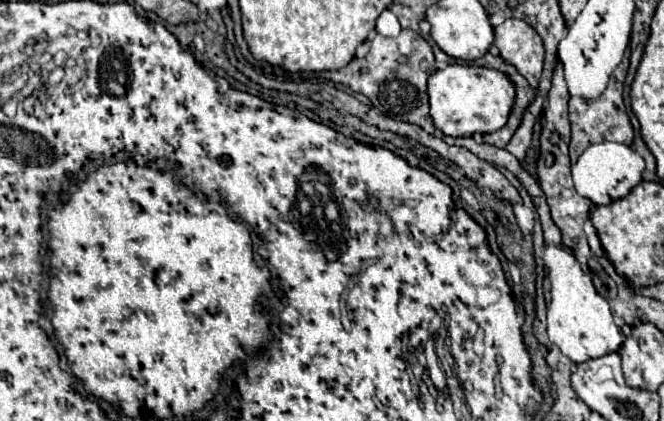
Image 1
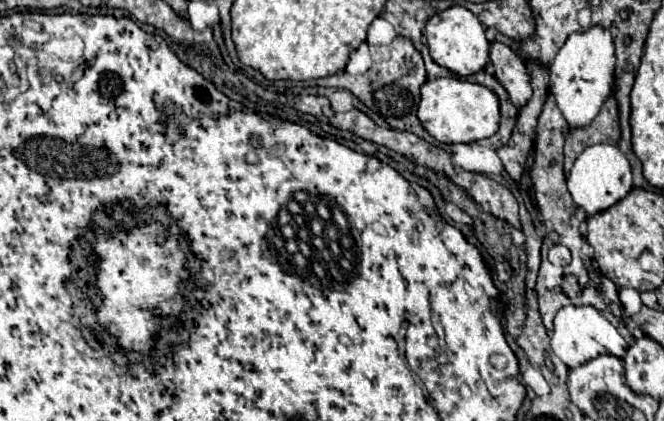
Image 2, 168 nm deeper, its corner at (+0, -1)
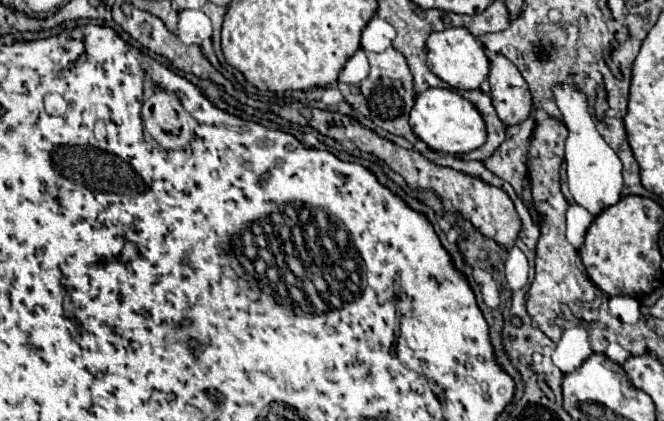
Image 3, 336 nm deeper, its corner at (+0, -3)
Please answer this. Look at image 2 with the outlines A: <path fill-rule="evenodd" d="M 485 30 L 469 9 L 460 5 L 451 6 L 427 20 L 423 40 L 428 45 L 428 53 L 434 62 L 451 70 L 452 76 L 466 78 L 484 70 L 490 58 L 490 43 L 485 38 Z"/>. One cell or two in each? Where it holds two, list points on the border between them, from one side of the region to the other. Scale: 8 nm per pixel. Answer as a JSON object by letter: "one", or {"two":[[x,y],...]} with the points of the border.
{"A":"one"}

